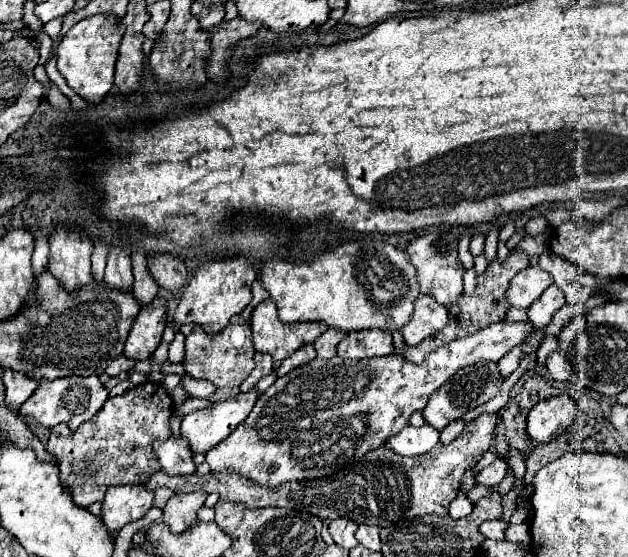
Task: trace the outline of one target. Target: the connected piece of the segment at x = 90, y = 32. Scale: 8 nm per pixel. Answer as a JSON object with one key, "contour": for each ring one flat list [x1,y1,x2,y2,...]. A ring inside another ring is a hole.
{"contour":[[93,16,77,22,61,40,57,48,57,70,67,80,69,88,79,94,83,100,101,104,107,92,113,88,113,74,115,62,119,56,123,30,121,24,115,24,113,16]]}

